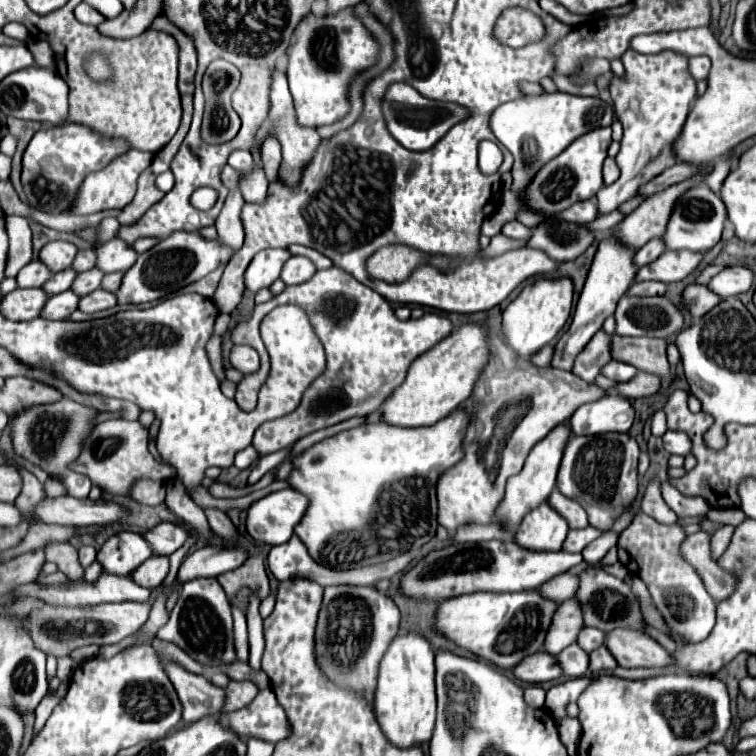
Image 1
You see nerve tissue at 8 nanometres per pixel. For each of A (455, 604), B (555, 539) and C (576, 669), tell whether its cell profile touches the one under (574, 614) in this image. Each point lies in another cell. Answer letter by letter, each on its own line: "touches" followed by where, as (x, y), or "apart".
A: touches (548, 628)
B: apart
C: touches (564, 648)

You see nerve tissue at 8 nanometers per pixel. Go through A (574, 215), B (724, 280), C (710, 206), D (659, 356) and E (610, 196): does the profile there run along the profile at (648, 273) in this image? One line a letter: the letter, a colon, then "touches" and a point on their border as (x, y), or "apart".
A: apart
B: apart
C: touches (685, 249)
D: apart
E: apart

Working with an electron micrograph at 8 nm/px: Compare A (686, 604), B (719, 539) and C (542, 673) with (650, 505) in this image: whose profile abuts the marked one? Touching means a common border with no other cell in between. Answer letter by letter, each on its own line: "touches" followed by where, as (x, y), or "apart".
A: touches (655, 519)
B: apart
C: apart

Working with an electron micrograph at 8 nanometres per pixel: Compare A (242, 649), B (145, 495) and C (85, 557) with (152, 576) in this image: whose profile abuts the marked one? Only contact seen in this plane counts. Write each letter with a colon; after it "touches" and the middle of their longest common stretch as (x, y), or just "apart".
A: apart
B: apart
C: apart

